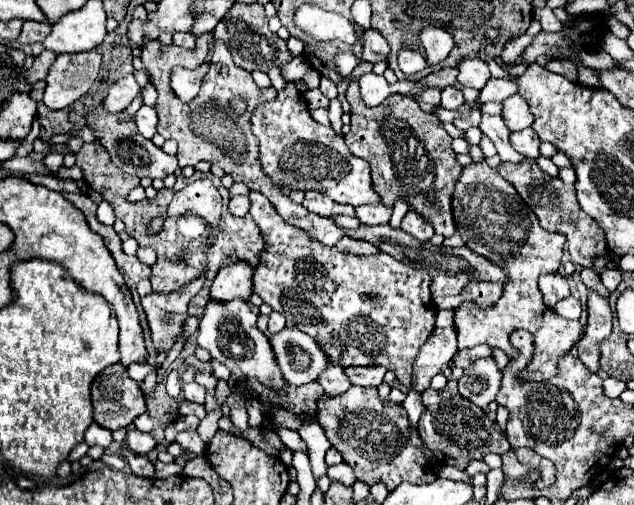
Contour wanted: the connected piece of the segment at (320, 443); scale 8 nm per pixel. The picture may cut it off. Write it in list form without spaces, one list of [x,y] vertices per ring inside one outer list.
[[[304,423],[298,429],[298,433],[308,445],[308,457],[312,463],[312,473],[316,479],[320,479],[322,475],[326,475],[326,469],[328,469],[328,465],[324,461],[324,453],[332,447],[332,443],[328,441],[324,429],[320,429],[316,423]]]

